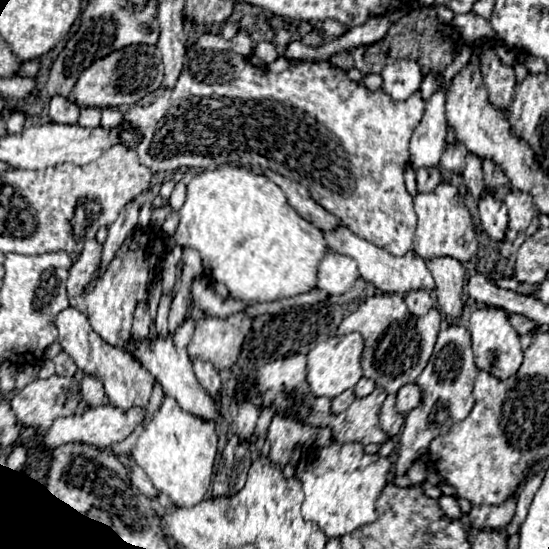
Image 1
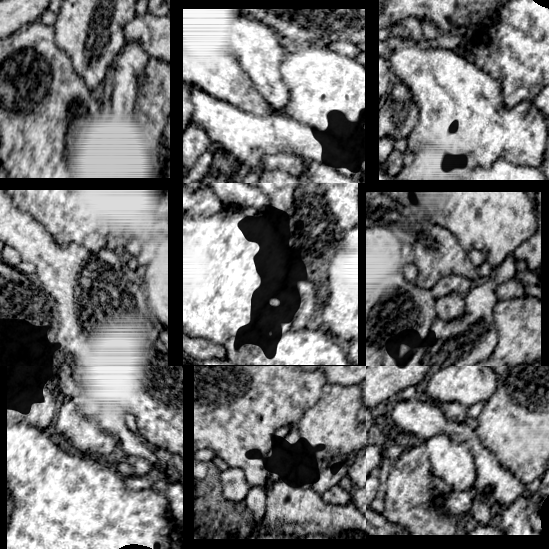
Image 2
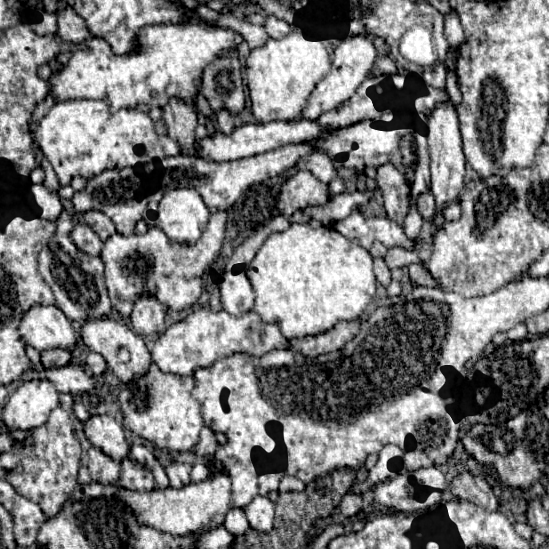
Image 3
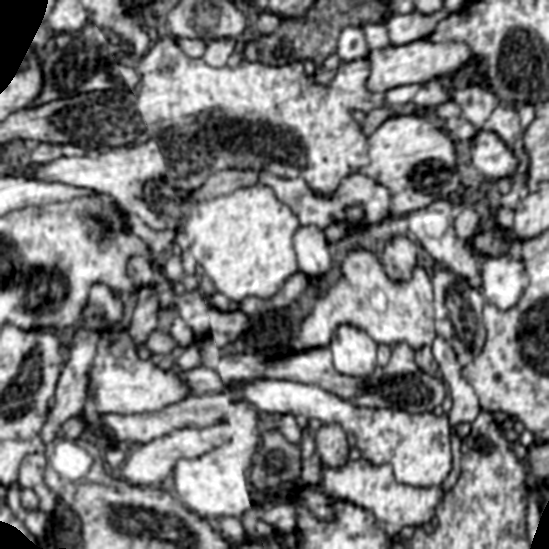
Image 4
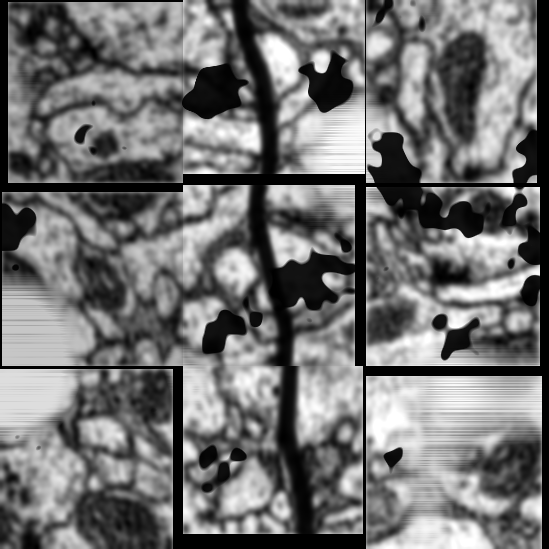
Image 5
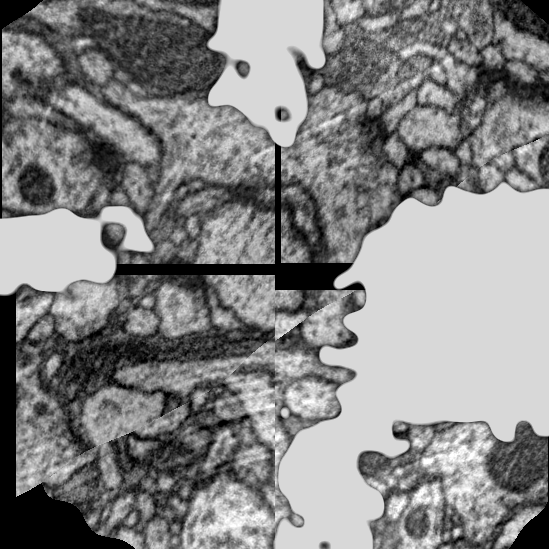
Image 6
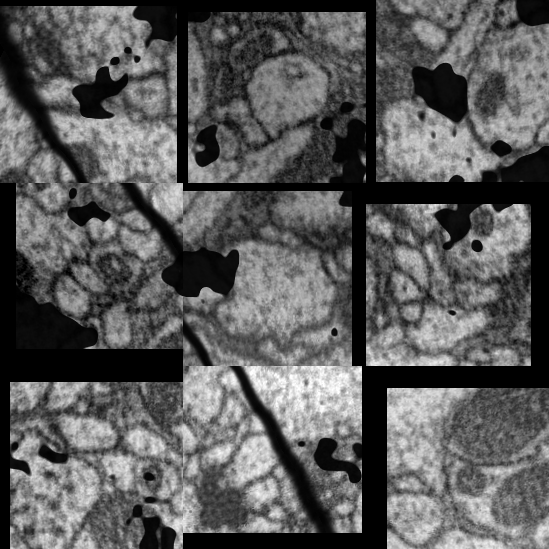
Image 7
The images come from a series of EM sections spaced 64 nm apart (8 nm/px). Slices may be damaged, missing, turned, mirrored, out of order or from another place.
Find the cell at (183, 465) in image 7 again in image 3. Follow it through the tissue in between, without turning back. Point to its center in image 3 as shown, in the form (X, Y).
(179, 473)

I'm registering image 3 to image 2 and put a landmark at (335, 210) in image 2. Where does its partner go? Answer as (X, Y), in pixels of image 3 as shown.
(233, 198)

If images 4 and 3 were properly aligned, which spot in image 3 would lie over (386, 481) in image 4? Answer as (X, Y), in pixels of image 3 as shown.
(109, 94)

